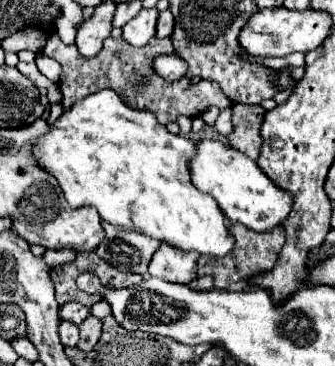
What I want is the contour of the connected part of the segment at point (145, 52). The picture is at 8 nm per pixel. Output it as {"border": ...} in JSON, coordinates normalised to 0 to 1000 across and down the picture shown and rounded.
{"border":[[[164,90],[164,96],[146,96],[128,145],[182,172],[176,243],[188,254],[188,298],[206,298],[212,281],[224,281],[272,254],[290,254],[296,243],[355,249],[361,260],[373,260],[373,276],[385,276],[391,292],[433,298],[433,303],[451,303],[457,314],[469,314],[469,331],[481,342],[522,331],[534,314],[588,320],[624,292],[654,292],[654,298],[690,292],[690,276],[666,260],[660,238],[642,221],[570,227],[564,216],[546,216],[546,221],[504,227],[481,205],[469,205],[457,189],[457,161],[469,150],[499,145],[493,134],[516,134],[510,107],[457,101],[433,128],[391,128],[367,107],[325,101],[307,117],[307,134],[296,139],[296,150],[284,150],[278,161],[260,161],[260,156],[242,156],[242,145],[230,139],[224,123],[188,123],[176,96]]]}

